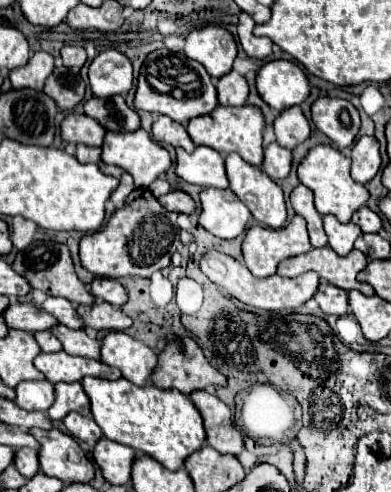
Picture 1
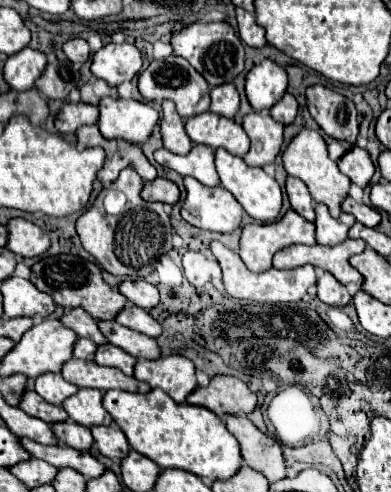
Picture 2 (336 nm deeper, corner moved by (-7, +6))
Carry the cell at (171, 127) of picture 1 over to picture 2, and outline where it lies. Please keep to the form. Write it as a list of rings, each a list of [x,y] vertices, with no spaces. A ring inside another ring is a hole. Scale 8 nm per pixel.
[[[170,100],[162,102],[162,122],[160,132],[164,138],[164,148],[172,150],[174,154],[188,154],[192,150],[192,140],[186,134],[184,120],[178,116],[174,104]]]

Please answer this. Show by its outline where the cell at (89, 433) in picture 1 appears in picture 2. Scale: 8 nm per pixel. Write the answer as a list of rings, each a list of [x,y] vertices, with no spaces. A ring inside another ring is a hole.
[[[98,426],[98,428],[90,428],[90,432],[94,436],[94,446],[100,450],[100,454],[112,460],[122,460],[130,452],[130,444],[124,432],[120,432],[120,428]]]

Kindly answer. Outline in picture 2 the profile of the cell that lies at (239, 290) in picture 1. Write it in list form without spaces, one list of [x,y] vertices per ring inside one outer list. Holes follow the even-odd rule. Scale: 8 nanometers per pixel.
[[[212,242],[210,244],[212,254],[216,256],[216,260],[220,262],[220,268],[224,272],[224,288],[232,298],[246,298],[246,300],[254,300],[254,302],[262,302],[262,304],[278,304],[278,302],[298,302],[302,300],[302,296],[308,292],[310,286],[316,284],[316,272],[312,264],[300,266],[300,268],[292,268],[292,270],[276,270],[270,268],[264,274],[254,274],[246,268],[246,264],[242,262],[242,258],[228,250],[224,244],[220,242]]]

